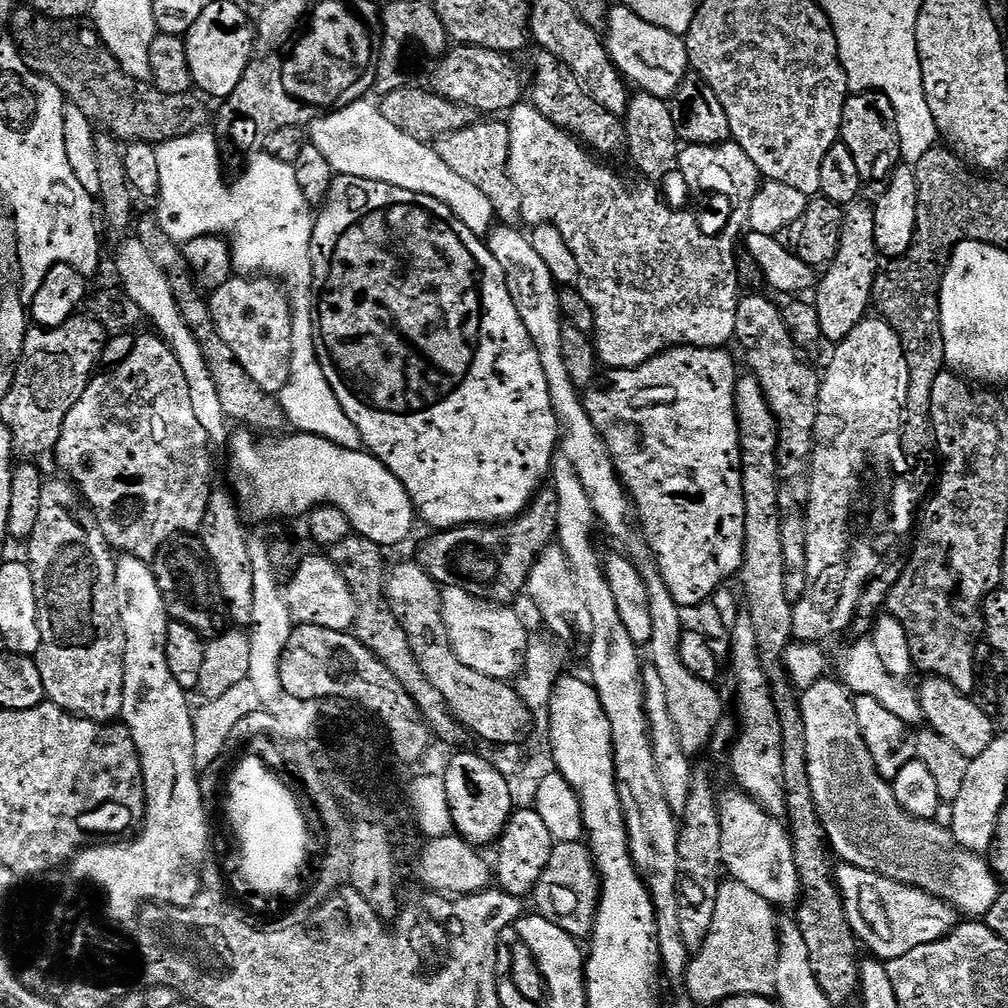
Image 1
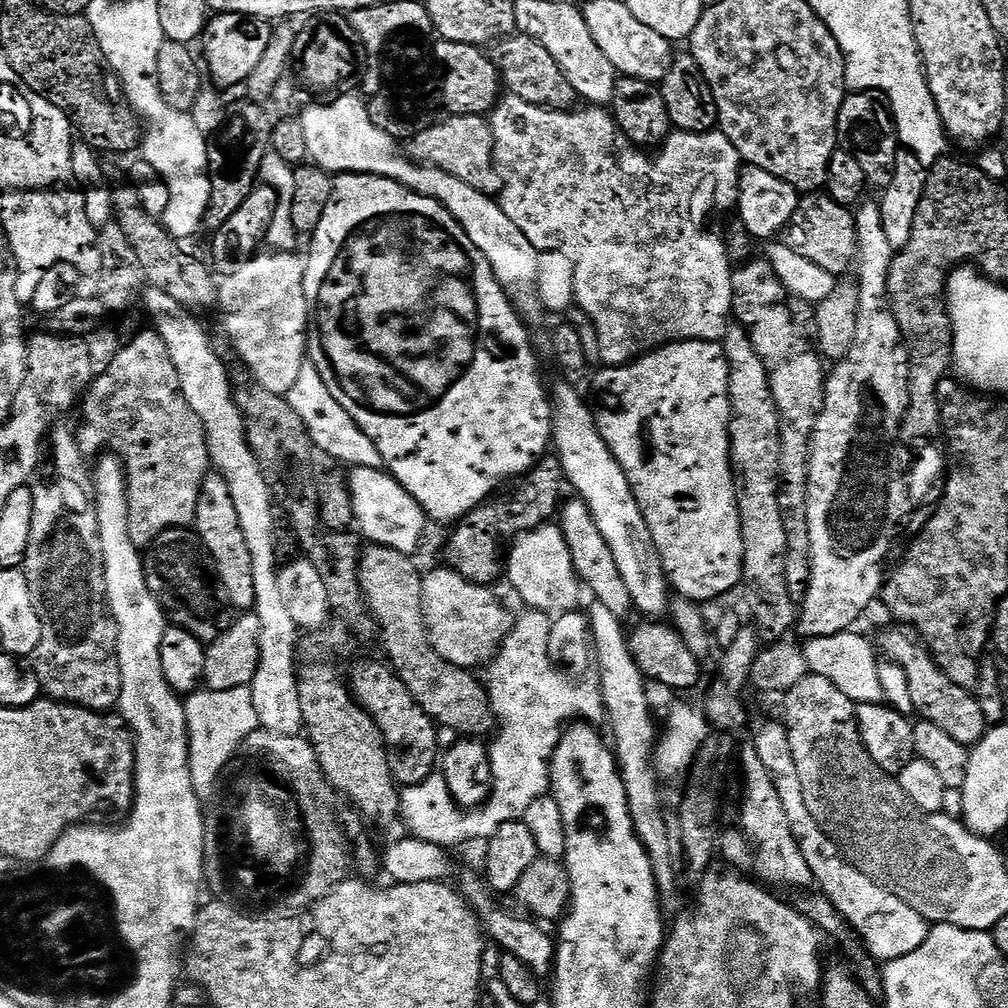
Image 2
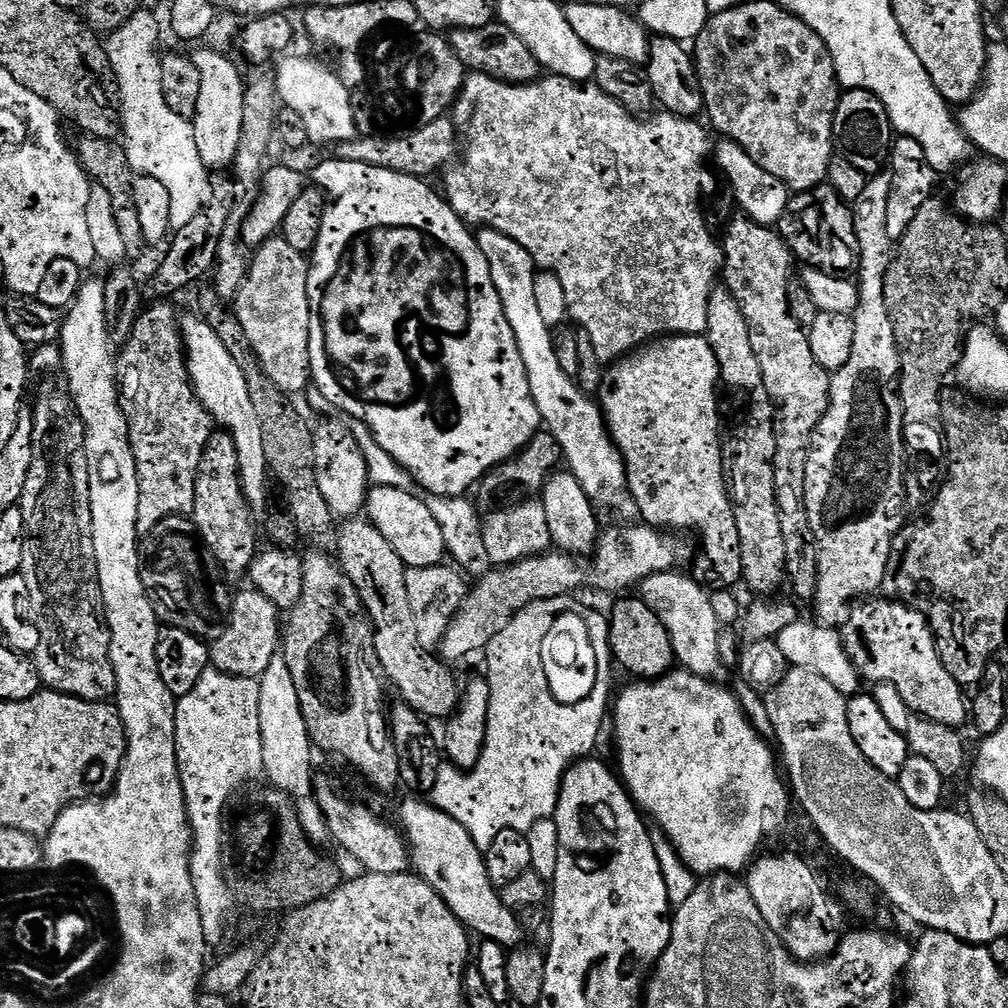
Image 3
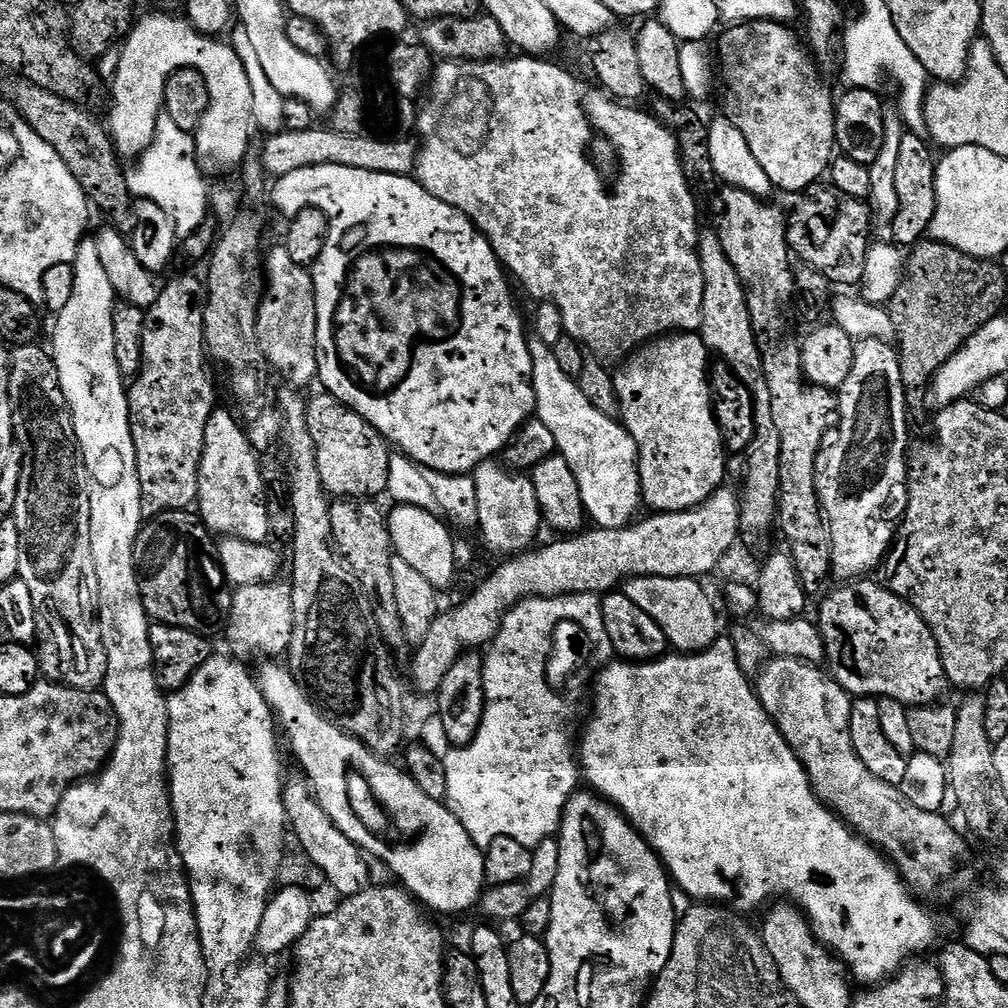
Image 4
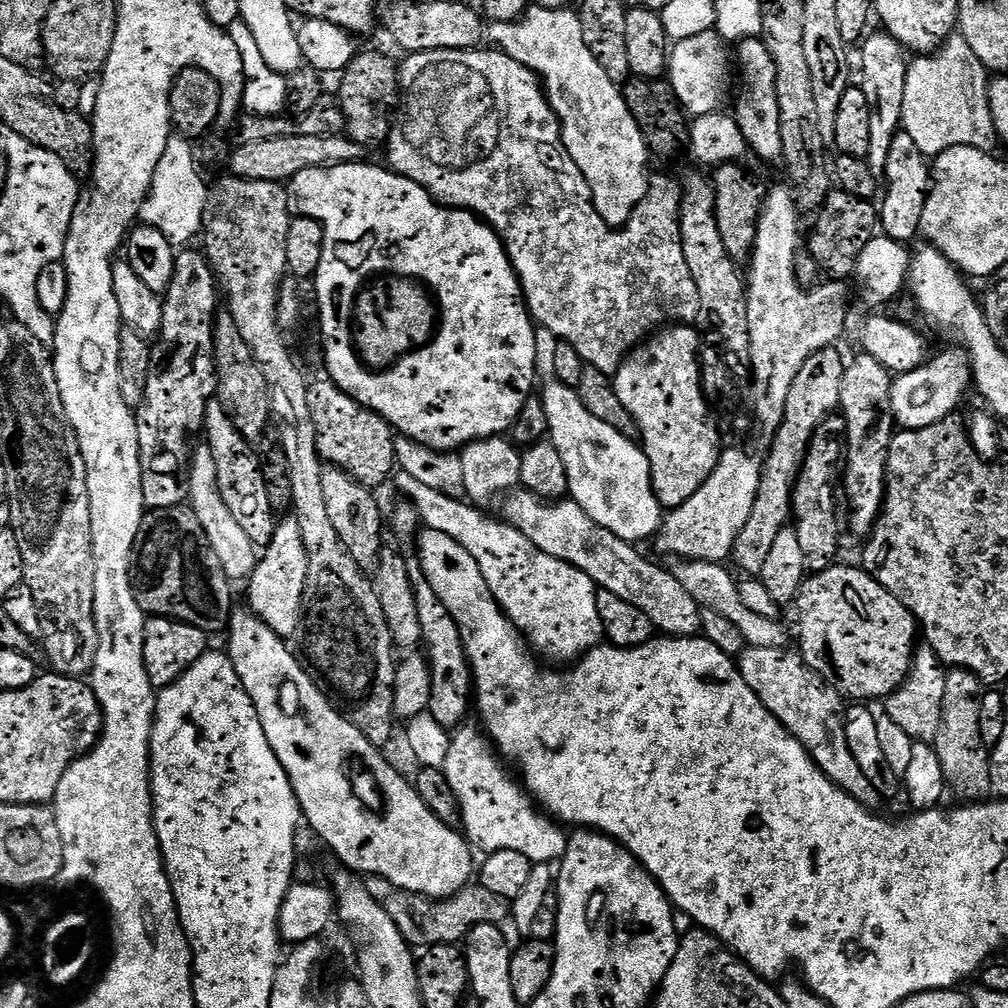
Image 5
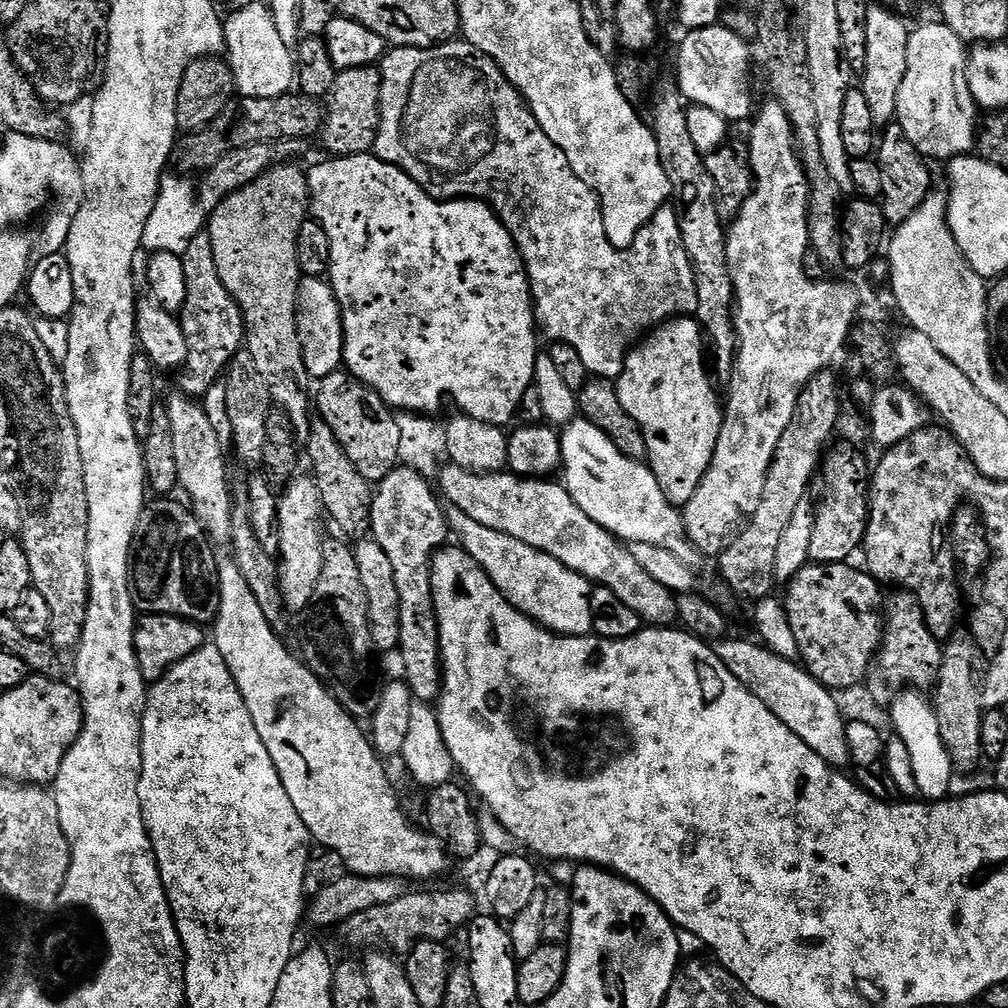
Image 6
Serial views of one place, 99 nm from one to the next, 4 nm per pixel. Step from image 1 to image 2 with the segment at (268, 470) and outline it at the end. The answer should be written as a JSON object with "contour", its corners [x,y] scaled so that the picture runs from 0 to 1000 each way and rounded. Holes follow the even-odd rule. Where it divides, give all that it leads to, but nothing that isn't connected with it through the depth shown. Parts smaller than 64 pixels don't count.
{"contour":[[[351,464],[344,469],[343,475],[351,498],[352,523],[356,531],[369,540],[412,549],[423,521],[423,509],[417,505],[412,494],[381,464]]]}

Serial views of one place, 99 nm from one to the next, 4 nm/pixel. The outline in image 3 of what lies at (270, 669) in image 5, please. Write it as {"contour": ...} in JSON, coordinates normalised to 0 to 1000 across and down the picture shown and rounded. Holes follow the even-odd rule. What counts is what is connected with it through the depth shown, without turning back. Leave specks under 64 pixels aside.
{"contour":[[[405,792],[397,802],[397,813],[401,816],[399,828],[407,842],[407,857],[412,868],[423,876],[446,899],[461,921],[472,925],[480,933],[489,933],[507,942],[521,932],[522,926],[514,915],[511,904],[500,898],[497,886],[486,875],[480,845],[466,831],[457,817],[450,815],[446,808],[435,804],[421,792]]]}

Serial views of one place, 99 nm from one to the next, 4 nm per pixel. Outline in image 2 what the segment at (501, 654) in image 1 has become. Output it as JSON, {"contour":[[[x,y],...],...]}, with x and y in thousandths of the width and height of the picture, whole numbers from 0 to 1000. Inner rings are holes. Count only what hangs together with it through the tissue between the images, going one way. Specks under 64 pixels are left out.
{"contour":[[[438,562],[430,567],[422,566],[419,571],[419,597],[421,598],[421,619],[425,622],[425,636],[432,647],[442,657],[446,657],[455,663],[472,665],[475,659],[487,660],[488,655],[494,649],[496,638],[504,630],[510,618],[509,608],[504,608],[496,600],[494,592],[488,588],[487,582],[479,579],[471,579],[458,569],[454,569],[449,563]]]}

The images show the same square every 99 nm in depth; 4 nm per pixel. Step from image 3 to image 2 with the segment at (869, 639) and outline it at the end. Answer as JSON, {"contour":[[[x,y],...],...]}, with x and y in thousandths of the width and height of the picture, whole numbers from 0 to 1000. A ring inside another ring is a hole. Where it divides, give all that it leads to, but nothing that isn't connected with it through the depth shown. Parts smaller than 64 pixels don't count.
{"contour":[[[885,621],[871,635],[871,643],[877,647],[884,658],[895,661],[899,665],[899,677],[903,677],[903,696],[906,707],[912,713],[927,716],[938,728],[942,728],[946,736],[966,740],[980,725],[982,719],[974,708],[974,700],[970,700],[967,689],[961,684],[942,677],[942,673],[930,661],[912,631],[900,621]]]}

